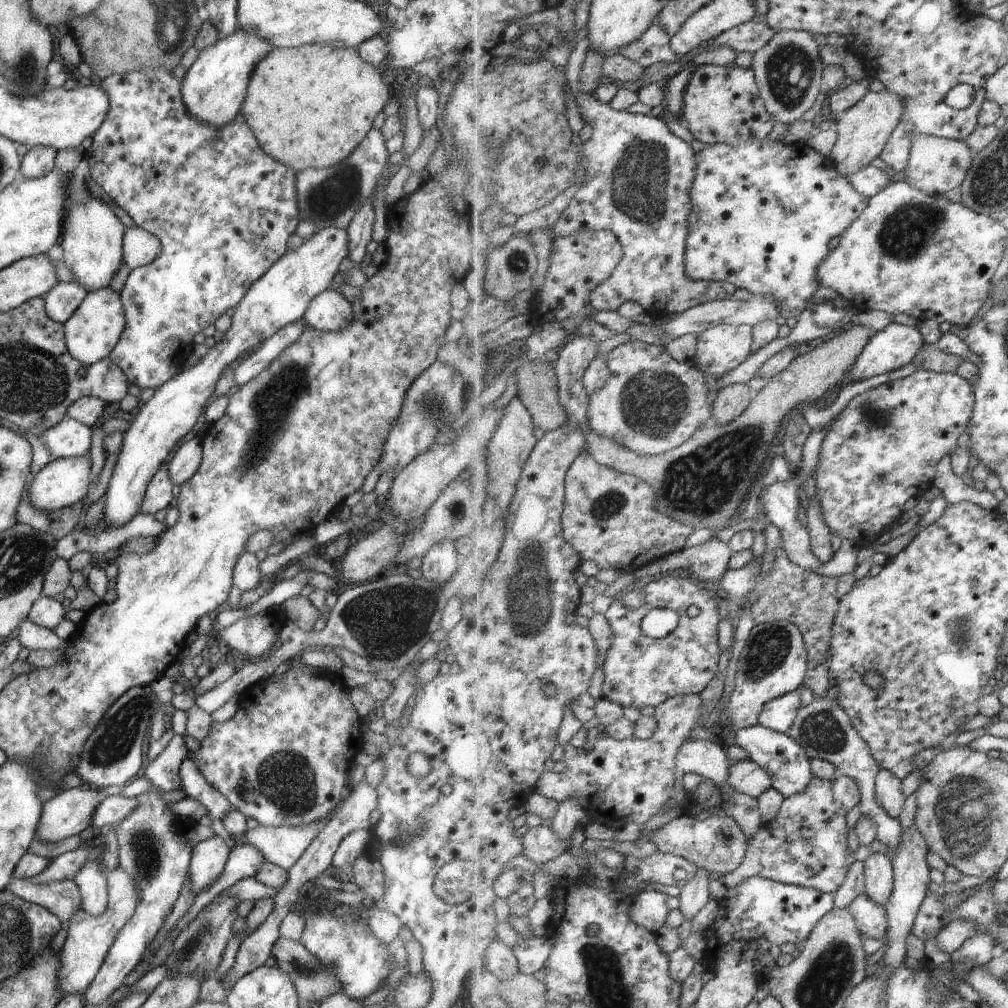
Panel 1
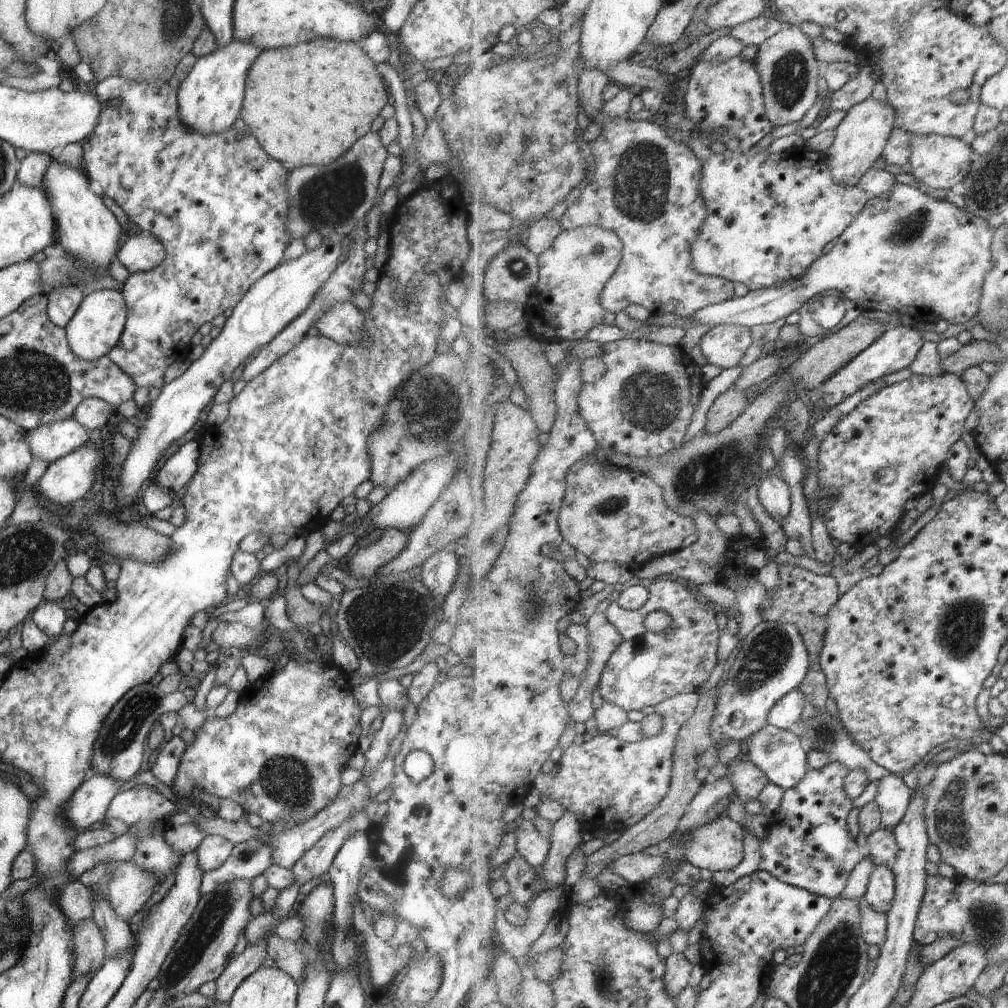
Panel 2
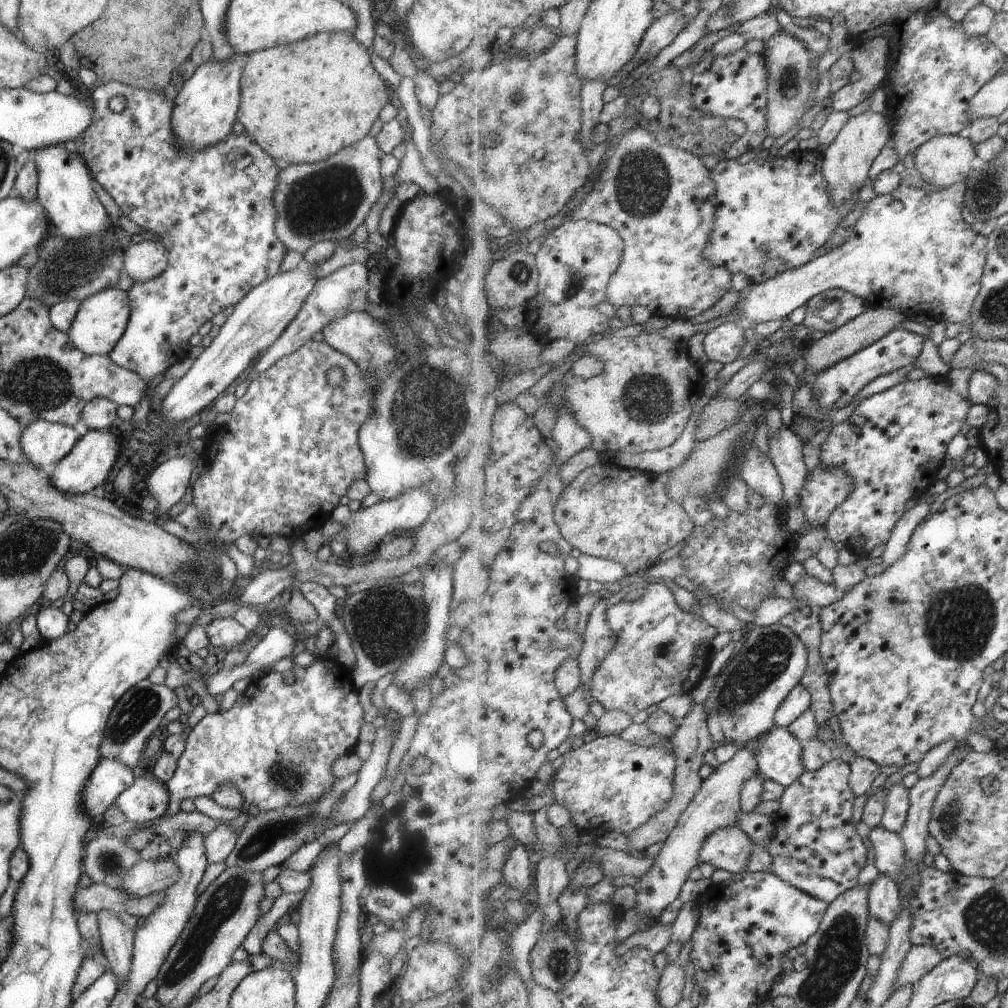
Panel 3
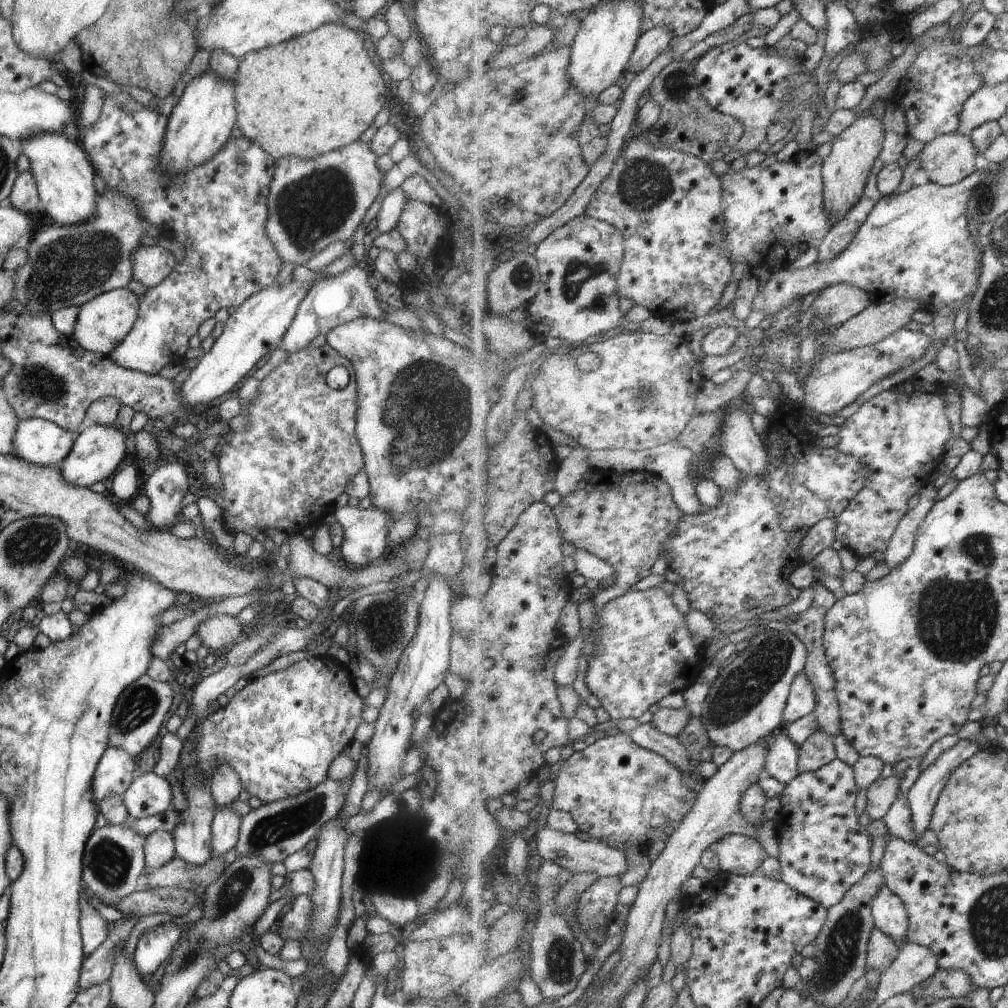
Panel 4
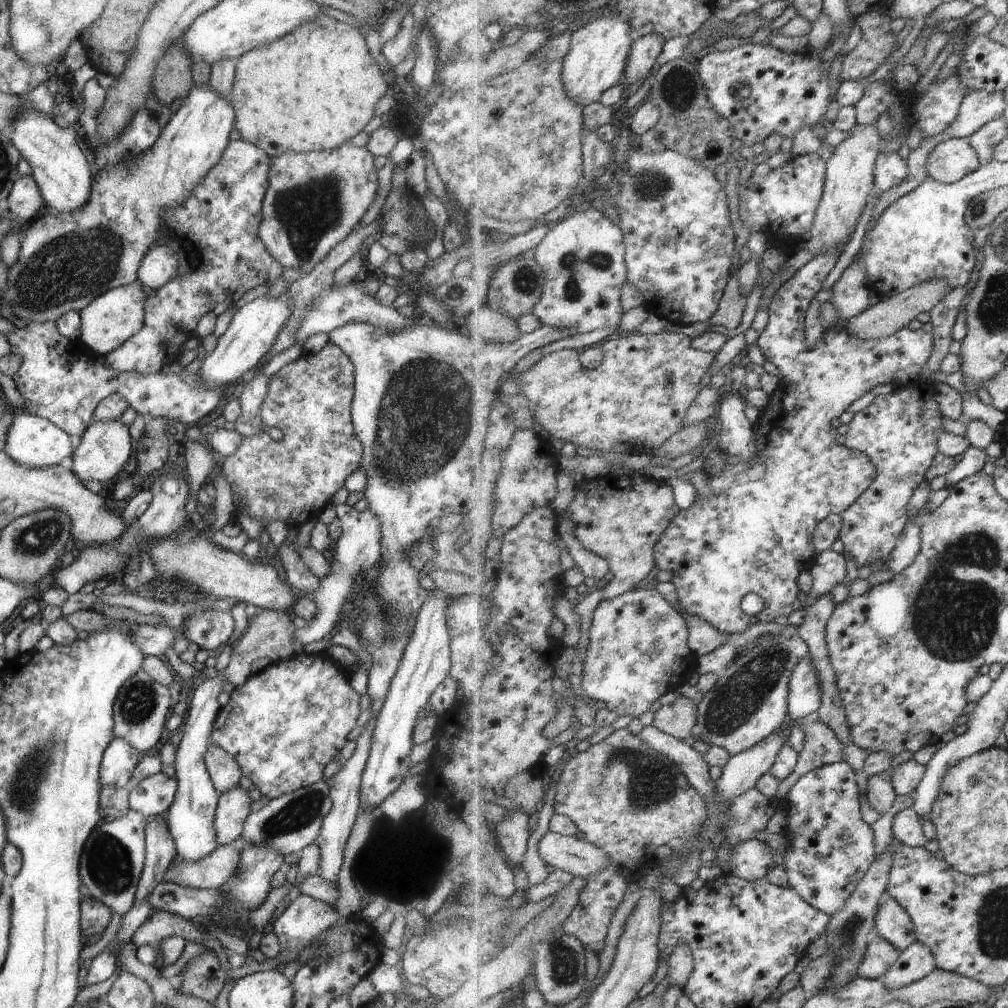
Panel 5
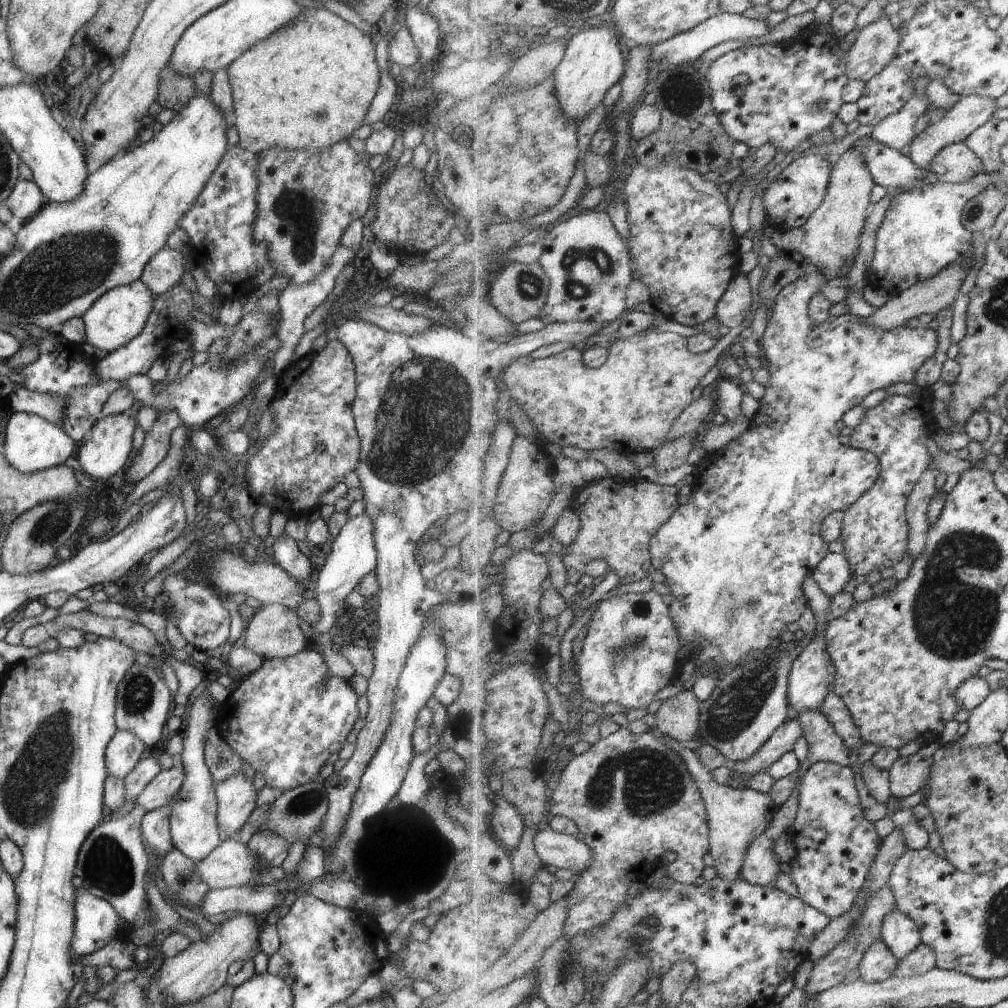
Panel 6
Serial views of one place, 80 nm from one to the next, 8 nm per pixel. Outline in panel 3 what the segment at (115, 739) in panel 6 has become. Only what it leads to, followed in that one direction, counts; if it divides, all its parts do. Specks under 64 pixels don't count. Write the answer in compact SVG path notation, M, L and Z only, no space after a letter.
M101 757L91 771L90 777L82 790L82 809L86 812L86 815L91 819L98 814L103 814L107 806L114 802L116 796L133 782L135 775L136 770L131 770L118 758Z

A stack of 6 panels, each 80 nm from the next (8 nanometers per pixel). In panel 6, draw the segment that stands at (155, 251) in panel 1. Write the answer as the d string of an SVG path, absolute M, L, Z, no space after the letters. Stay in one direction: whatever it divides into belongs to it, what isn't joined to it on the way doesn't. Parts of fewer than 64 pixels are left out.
M165 246L149 258L139 279L152 293L160 295L180 282L185 269L185 256Z

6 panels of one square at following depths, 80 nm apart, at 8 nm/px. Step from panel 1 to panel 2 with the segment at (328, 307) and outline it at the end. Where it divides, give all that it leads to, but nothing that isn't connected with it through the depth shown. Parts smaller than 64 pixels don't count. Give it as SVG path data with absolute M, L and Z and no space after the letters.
M347 300L331 302L313 326L322 336L331 338L333 342L357 346L363 338L363 311Z

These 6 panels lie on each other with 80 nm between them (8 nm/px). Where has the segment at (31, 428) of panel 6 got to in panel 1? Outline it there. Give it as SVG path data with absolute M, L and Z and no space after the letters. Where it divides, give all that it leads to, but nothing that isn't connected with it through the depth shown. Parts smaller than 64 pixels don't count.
M62 419L45 430L38 438L43 440L51 459L77 458L90 450L91 428L74 419Z

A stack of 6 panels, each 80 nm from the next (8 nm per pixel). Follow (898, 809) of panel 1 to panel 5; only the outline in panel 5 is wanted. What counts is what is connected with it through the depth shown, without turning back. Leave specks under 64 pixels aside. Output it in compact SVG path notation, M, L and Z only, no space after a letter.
M914 808L905 809L893 816L890 828L901 844L923 847L927 844L927 836L923 834L921 824L919 813Z

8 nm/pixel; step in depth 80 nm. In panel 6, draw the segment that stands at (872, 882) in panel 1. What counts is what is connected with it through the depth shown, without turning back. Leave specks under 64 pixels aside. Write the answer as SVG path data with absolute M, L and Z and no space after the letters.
M898 908L888 915L882 928L882 941L902 961L922 942L922 932L917 923Z

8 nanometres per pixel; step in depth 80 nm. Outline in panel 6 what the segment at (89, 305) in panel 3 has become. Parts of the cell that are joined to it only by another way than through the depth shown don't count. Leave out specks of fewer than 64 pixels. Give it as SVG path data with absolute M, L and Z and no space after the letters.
M135 279L126 285L119 285L107 290L80 316L84 322L84 342L95 348L111 352L135 335L138 335L146 323L152 307L152 292L141 282Z

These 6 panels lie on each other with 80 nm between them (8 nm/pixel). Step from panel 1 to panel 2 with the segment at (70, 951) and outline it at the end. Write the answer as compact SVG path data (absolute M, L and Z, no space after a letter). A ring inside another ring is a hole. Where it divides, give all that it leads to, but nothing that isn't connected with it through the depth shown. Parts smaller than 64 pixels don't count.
M131 861L119 862L105 879L108 899L121 922L129 922L155 891L157 876L137 868ZM92 918L80 919L71 930L73 966L69 982L75 982L79 976L93 974L105 960L104 949L105 940L99 926Z

